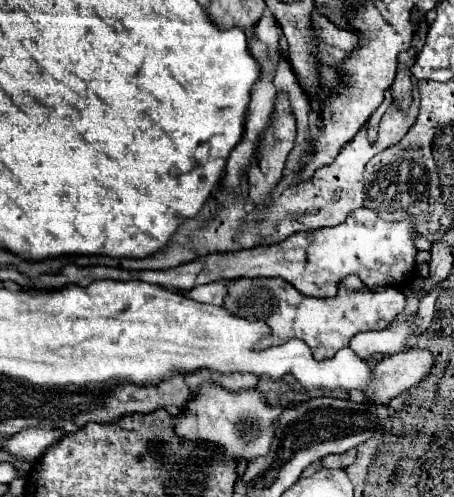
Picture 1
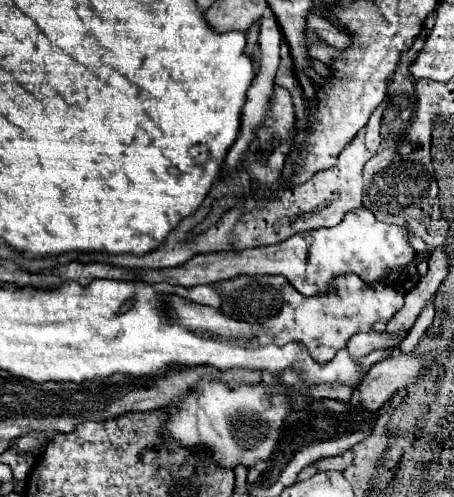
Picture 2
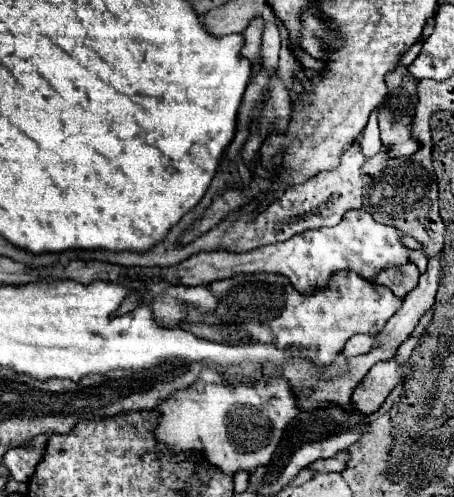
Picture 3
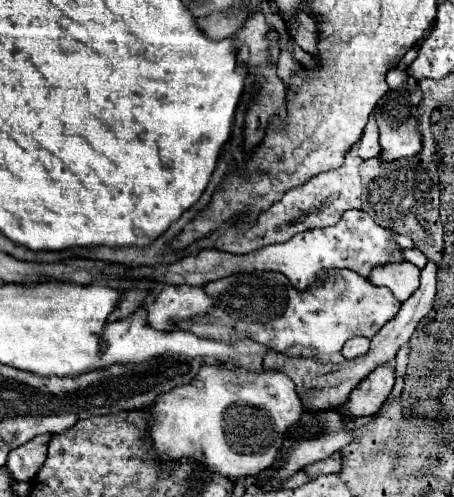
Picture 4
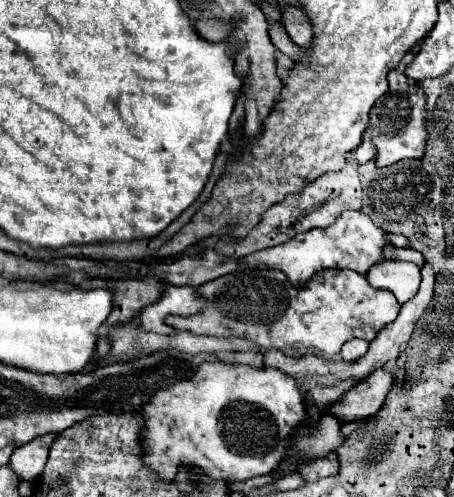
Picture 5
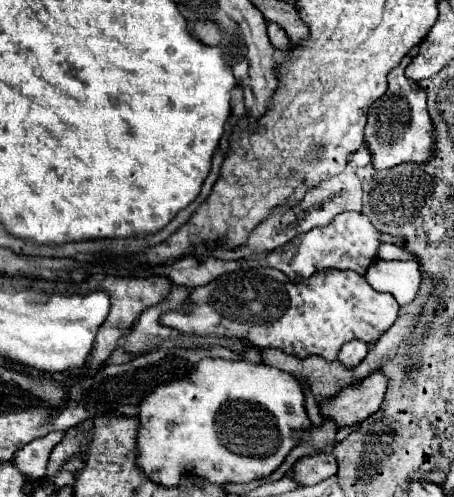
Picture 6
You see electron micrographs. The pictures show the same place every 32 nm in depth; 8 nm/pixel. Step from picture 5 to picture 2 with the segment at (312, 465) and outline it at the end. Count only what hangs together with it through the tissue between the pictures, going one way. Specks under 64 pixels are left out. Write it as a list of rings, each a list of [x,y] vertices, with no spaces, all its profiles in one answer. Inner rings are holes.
[[[348,450],[348,452],[342,452],[338,456],[330,456],[328,460],[318,460],[316,468],[322,472],[324,470],[344,470],[350,462],[352,462],[352,452]]]

